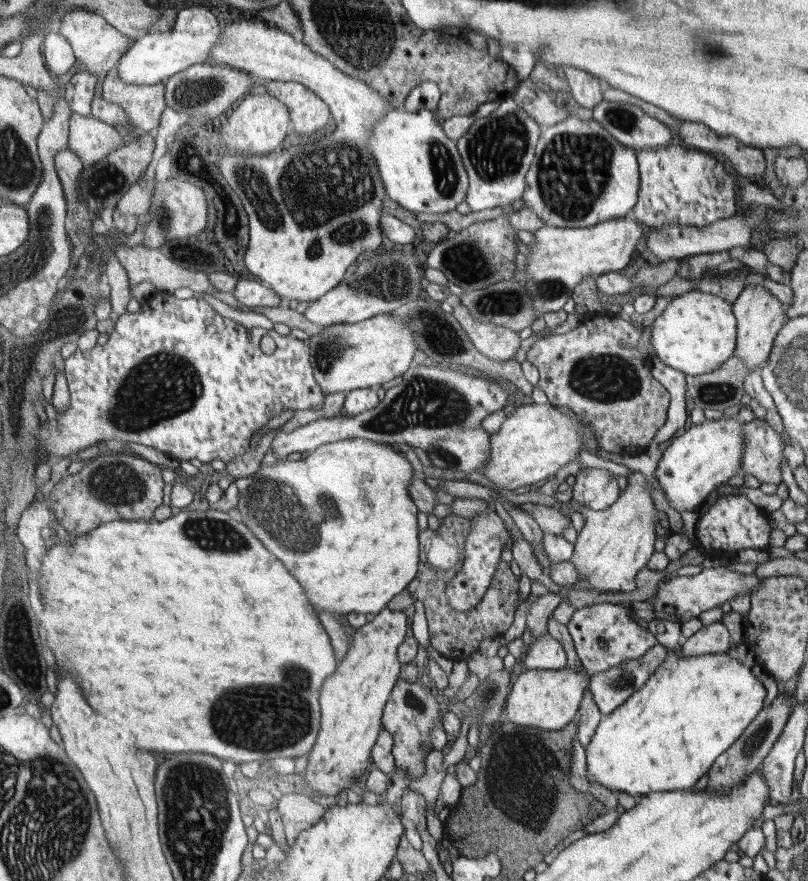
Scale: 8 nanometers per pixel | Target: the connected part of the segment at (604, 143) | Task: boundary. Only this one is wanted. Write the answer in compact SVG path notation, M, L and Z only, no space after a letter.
M566 117L554 126L540 126L536 157L526 172L523 208L532 210L545 225L586 228L626 217L638 204L641 169L635 149L616 140L600 122Z

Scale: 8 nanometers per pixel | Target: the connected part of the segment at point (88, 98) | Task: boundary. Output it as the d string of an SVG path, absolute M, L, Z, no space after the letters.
M78 71L66 83L64 96L69 102L72 114L88 116L91 113L91 103L94 98L98 76L88 71Z

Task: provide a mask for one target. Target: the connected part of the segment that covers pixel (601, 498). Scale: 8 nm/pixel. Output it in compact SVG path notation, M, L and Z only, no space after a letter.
M583 467L572 486L574 500L589 510L604 511L619 497L615 475L604 468Z

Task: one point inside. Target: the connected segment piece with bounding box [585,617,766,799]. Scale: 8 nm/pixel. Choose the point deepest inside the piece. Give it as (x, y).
(664, 737)

